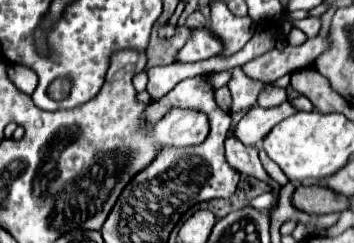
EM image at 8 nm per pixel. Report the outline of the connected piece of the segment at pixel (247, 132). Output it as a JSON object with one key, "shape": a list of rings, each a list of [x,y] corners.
{"shape":[[[282,102],[280,106],[274,106],[274,108],[260,108],[260,106],[254,106],[250,108],[242,120],[236,124],[236,130],[234,130],[234,136],[248,144],[248,146],[256,146],[264,140],[264,136],[278,124],[282,122],[284,118],[296,114],[298,110],[290,104],[290,102]]]}

